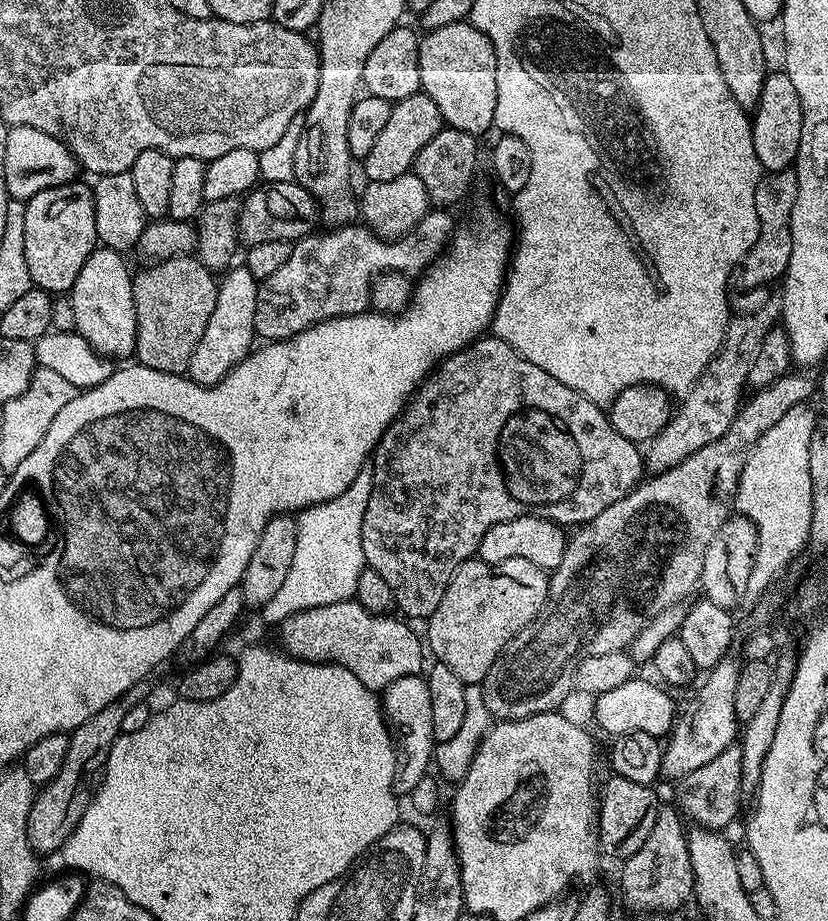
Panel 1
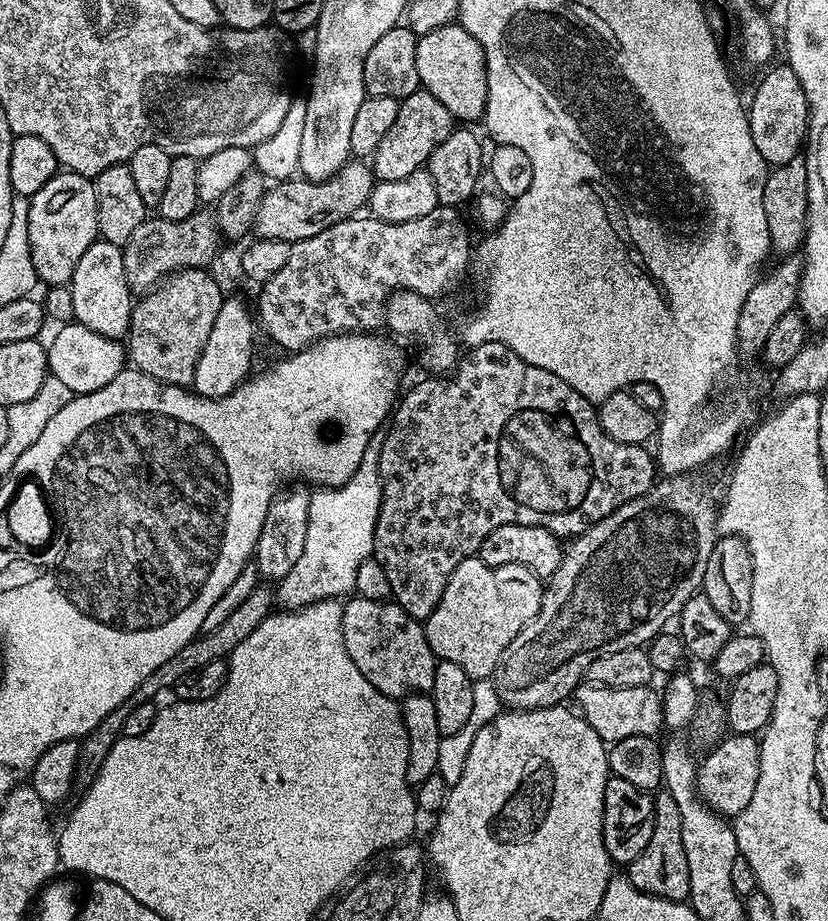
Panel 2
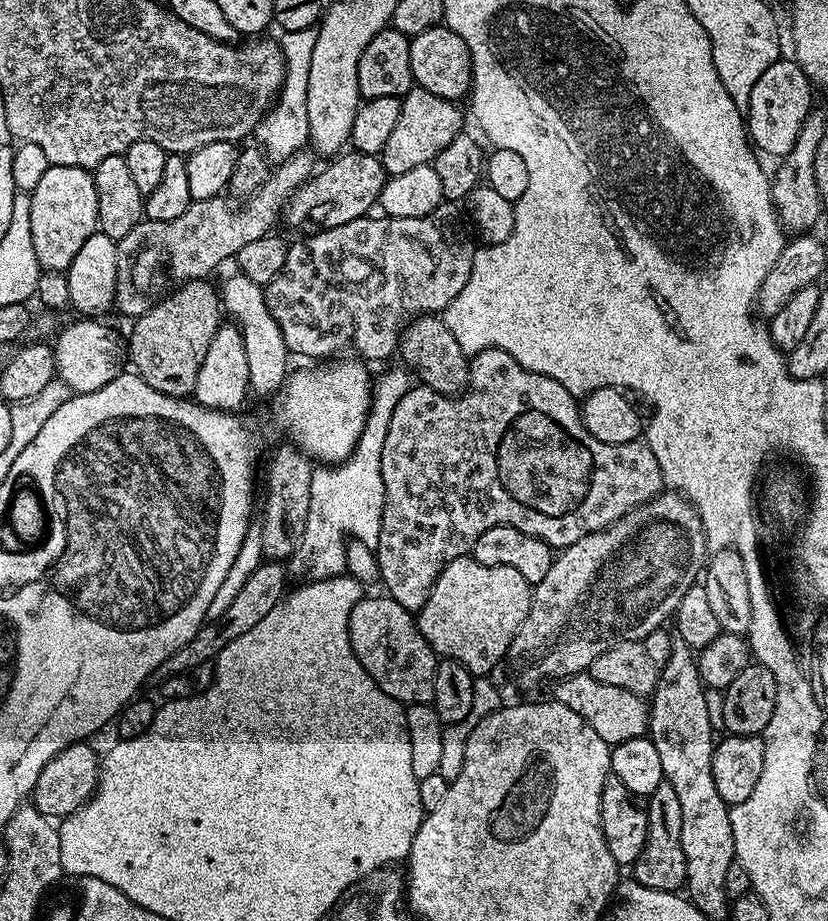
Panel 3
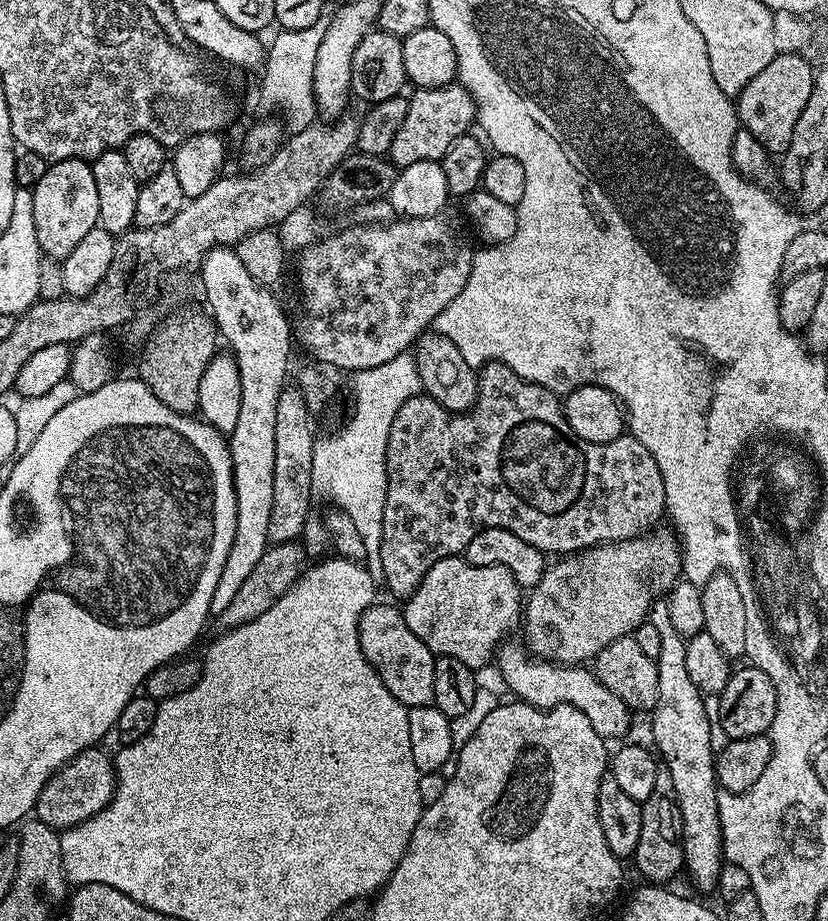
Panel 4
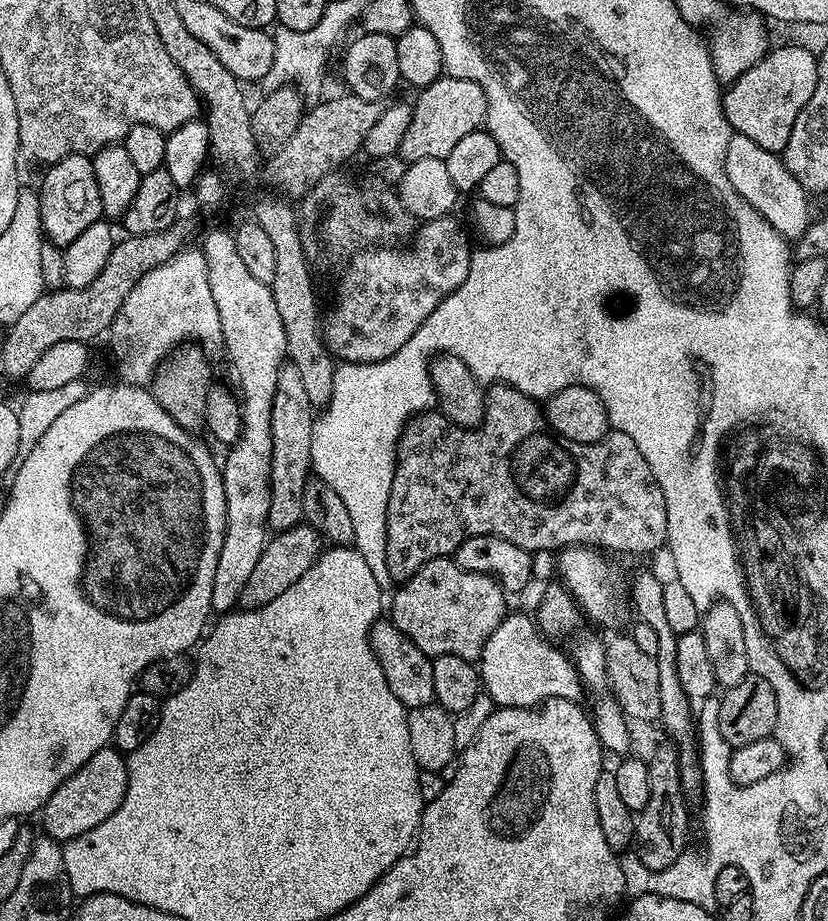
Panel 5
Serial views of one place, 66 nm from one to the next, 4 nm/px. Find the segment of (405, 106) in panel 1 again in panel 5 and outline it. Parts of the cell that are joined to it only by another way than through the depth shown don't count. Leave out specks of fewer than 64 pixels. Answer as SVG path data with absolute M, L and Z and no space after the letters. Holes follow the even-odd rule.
M441 74L433 84L419 89L415 96L410 126L402 137L402 146L398 153L409 164L422 162L422 158L444 161L460 139L477 131L485 123L488 114L488 103L486 96L482 94L482 88L466 78Z

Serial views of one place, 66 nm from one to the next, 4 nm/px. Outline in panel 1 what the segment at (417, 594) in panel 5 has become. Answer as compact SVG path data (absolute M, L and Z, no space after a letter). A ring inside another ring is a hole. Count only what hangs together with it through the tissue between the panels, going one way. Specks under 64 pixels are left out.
M479 558L466 561L452 575L442 602L427 617L427 651L450 666L464 684L481 683L505 646L544 611L550 599L549 583L549 573L526 558L506 558L497 564Z

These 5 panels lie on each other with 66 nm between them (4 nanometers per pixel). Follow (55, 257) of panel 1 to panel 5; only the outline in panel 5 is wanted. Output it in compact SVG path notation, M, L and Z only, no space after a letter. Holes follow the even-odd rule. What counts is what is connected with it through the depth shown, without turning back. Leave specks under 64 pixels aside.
M70 154L47 169L44 181L38 185L41 204L41 226L47 243L67 248L86 226L94 226L104 216L102 198L98 198L98 178L94 178L92 156Z

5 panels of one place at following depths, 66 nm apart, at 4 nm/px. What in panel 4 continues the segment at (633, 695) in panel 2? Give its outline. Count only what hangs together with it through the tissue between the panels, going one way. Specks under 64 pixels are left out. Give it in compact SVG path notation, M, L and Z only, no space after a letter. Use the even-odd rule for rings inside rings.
M538 659L530 666L530 699L527 704L536 708L553 708L556 705L574 706L590 719L594 730L605 740L622 737L630 728L632 710L616 694L598 682L595 673L583 665L556 665L551 661Z

